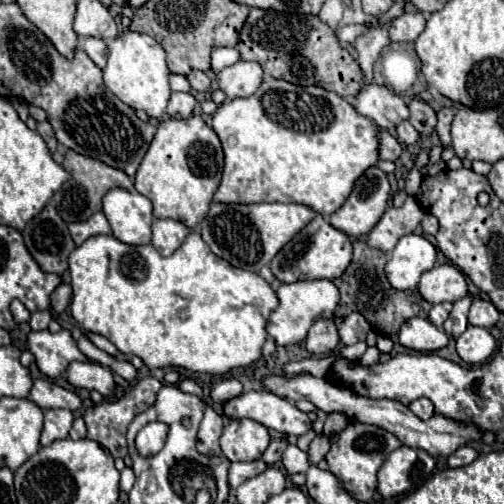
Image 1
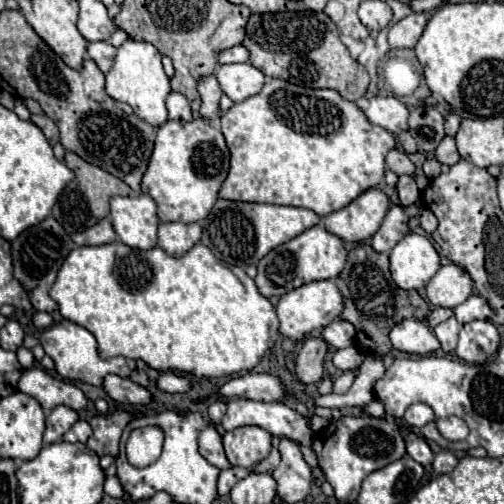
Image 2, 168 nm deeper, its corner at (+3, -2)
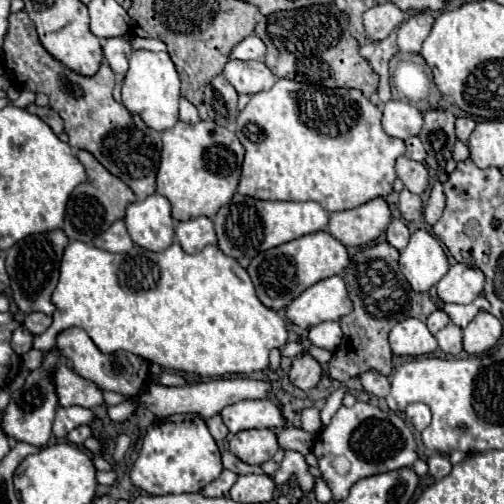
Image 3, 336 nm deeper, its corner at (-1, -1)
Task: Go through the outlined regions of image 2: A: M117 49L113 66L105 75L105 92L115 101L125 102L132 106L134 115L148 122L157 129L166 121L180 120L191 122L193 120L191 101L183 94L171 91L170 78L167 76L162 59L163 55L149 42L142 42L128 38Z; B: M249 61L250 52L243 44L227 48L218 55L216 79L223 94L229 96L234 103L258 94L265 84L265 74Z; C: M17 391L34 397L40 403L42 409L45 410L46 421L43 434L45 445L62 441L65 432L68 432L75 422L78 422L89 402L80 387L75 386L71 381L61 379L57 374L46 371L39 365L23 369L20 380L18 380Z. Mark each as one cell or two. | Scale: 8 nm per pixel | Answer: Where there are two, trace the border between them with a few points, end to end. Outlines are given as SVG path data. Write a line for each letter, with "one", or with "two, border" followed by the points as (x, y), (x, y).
A: two, border (171, 91), (165, 99), (168, 119)
B: two, border (248, 62), (232, 62), (219, 65)
C: two, border (46, 414), (57, 405), (72, 407), (80, 414)

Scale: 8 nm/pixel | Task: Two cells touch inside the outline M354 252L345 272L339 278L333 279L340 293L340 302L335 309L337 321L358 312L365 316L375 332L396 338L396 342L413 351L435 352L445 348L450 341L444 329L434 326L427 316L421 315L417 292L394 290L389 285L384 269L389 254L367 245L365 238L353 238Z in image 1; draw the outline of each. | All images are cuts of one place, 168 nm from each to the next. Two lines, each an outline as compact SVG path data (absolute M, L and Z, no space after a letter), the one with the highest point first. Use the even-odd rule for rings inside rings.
M353 238L354 252L345 272L339 278L333 279L333 284L337 286L340 293L340 302L335 309L335 319L337 321L358 312L365 316L375 332L397 338L398 332L406 320L421 315L421 308L418 301L417 292L394 290L389 285L384 269L389 254L376 250L367 245L365 238Z
M418 315L401 326L396 342L413 351L435 352L445 348L450 341L444 329L434 326L427 316Z

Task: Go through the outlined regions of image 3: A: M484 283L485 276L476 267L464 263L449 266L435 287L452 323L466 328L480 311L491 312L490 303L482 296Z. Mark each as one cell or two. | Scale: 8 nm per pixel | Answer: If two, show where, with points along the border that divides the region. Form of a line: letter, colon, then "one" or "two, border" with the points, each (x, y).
A: two, border (481, 295), (466, 303), (445, 304)

